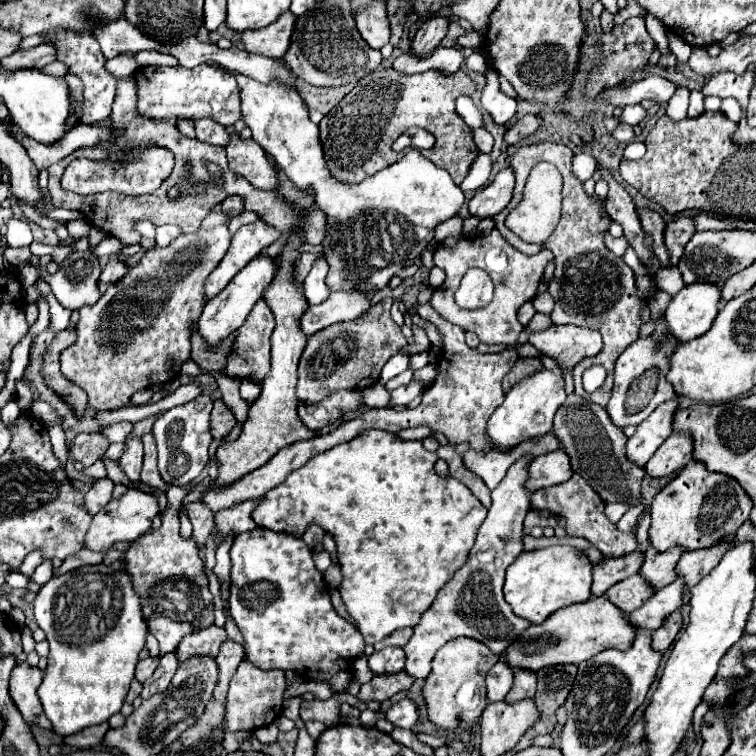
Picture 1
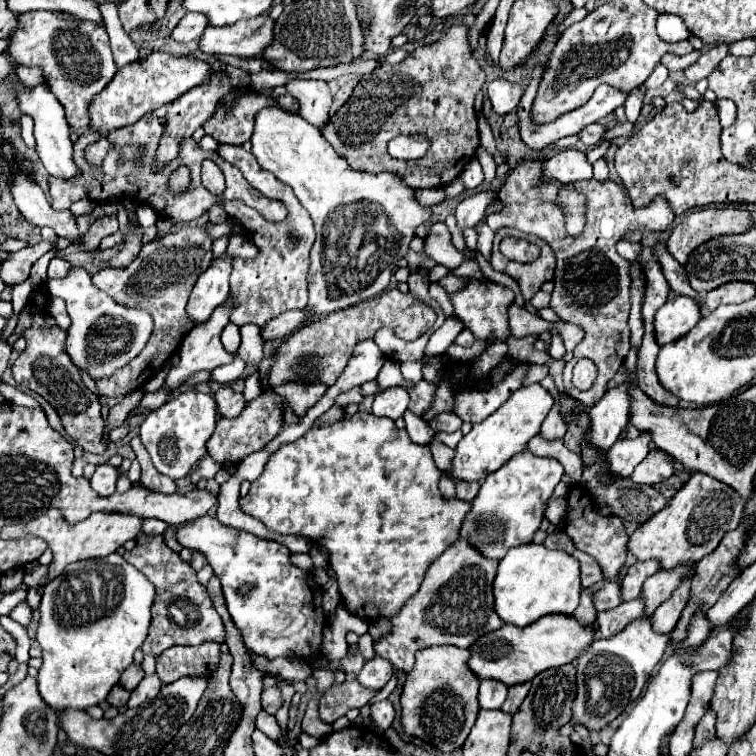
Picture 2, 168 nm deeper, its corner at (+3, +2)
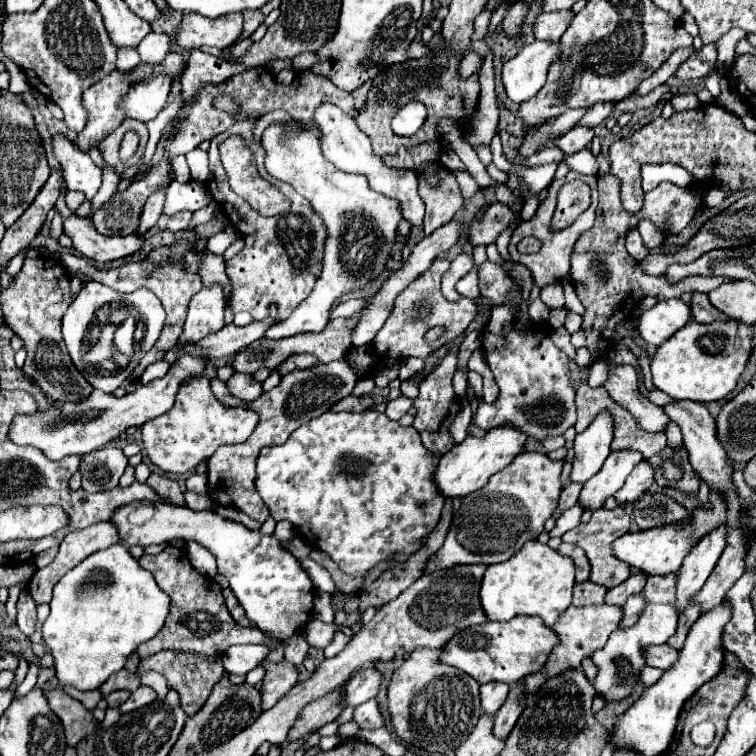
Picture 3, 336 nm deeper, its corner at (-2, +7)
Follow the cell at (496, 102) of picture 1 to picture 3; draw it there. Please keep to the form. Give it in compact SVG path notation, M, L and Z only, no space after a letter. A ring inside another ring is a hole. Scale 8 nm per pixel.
M534 41L502 67L507 96L520 104L535 96L546 82L548 65L558 57L558 43Z

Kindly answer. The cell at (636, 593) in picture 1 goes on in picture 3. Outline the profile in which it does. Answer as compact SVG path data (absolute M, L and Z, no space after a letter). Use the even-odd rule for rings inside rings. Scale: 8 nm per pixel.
M592 581L576 583L572 603L578 605L578 607L582 607L582 605L602 605L606 593L608 593L608 589L604 585L596 585Z

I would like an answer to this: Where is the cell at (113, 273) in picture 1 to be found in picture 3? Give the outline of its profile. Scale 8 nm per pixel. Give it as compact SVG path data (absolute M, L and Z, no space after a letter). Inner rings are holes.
M160 189L160 193L154 193L148 197L144 209L142 209L142 215L140 215L140 221L138 221L138 233L136 235L144 235L148 229L152 229L158 221L158 217L162 215L162 205L164 205L164 189Z

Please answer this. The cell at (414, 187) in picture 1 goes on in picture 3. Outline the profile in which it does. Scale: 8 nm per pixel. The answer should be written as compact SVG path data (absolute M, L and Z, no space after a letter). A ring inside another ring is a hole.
M298 121L270 123L262 135L262 147L266 151L266 171L272 177L290 183L302 197L306 197L328 229L322 271L312 293L294 309L288 319L272 325L264 337L284 339L298 333L322 331L330 319L330 309L334 303L338 303L338 299L372 285L386 269L388 257L394 255L398 223L404 219L402 207L396 199L384 197L382 193L370 189L364 175L340 171L326 161L322 155L322 133L316 123L310 129Z

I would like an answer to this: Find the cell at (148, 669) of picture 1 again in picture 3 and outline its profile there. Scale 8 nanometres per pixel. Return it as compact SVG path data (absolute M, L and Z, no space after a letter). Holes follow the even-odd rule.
M126 669L114 673L114 677L110 677L106 681L106 685L102 685L102 695L108 695L112 691L118 691L118 689L126 689L126 691L134 691L140 687L140 677L138 673L130 673Z

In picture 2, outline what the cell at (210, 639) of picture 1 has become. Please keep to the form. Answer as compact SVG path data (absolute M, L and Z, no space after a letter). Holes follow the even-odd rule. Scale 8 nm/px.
M203 642L199 646L173 646L157 656L157 676L163 684L171 684L183 676L211 678L217 670L219 650L217 642Z

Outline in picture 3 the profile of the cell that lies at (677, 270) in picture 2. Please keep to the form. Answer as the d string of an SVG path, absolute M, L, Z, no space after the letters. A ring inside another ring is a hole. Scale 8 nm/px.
M692 293L692 315L696 321L700 323L712 323L718 319L726 319L726 315L718 309L714 309L714 305L708 301L706 293Z

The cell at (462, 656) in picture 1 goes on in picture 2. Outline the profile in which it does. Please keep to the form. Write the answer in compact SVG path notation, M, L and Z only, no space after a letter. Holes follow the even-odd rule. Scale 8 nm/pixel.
M431 646L415 654L415 666L407 674L407 680L401 692L401 726L407 736L419 738L439 748L441 752L453 752L463 746L479 710L479 702L477 702L479 680L469 670L467 660L469 660L469 650L457 648L457 646Z

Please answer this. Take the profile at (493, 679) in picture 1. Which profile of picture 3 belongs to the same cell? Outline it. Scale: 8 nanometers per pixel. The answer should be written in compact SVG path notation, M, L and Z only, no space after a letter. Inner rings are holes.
M484 683L480 685L480 697L482 697L482 709L490 715L494 715L502 703L506 701L508 697L508 685L506 683Z

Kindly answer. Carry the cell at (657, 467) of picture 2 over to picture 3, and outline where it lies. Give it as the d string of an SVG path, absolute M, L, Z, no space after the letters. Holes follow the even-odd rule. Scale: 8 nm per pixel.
M640 461L634 467L634 471L628 475L628 479L620 487L620 491L614 495L620 501L620 505L634 503L644 491L648 491L650 485L654 483L654 473L656 473L656 469L648 461Z

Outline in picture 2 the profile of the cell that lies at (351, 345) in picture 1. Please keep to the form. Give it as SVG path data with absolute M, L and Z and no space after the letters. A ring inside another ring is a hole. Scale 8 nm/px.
M397 288L383 292L377 298L359 302L355 306L349 306L345 310L327 314L323 318L313 320L311 324L305 324L301 330L293 332L289 338L285 338L277 350L275 350L275 362L271 370L265 374L267 386L279 386L281 382L299 380L299 382L323 382L325 386L333 386L341 372L345 370L353 346L361 340L373 338L375 332L383 326L389 326L395 330L395 334L403 340L415 340L421 334L425 334L429 328L433 328L437 314L431 306L423 304L409 292L403 294Z

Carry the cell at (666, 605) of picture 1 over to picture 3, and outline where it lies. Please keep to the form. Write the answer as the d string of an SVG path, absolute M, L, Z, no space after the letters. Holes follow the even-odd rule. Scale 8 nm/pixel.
M570 605L570 609L566 609L566 613L562 613L562 617L554 623L554 631L560 637L560 645L554 649L554 653L550 655L546 667L542 669L544 673L534 673L532 677L526 677L522 683L526 685L528 693L538 691L538 685L542 685L542 681L548 675L558 675L562 673L562 669L570 669L570 667L580 667L580 661L584 657L590 657L592 651L600 649L602 645L606 645L608 637L612 631L616 631L620 627L624 609L616 607L616 605L586 605L586 607L574 607Z

